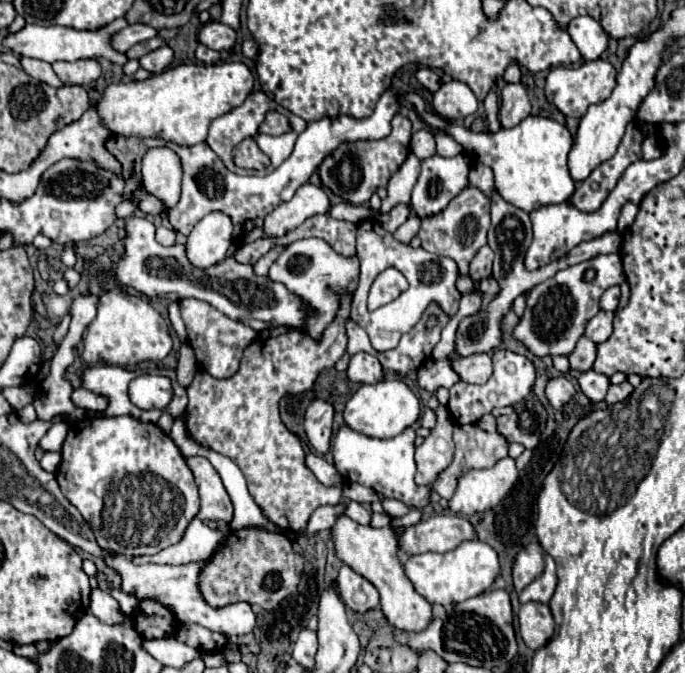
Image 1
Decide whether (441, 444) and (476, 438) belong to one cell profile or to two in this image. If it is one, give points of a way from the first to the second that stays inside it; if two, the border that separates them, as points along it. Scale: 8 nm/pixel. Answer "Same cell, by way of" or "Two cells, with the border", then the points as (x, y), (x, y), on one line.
Two cells, with the border (431, 486), (433, 481), (436, 481), (437, 477), (445, 472), (445, 469), (453, 460), (455, 444), (452, 434), (456, 424)

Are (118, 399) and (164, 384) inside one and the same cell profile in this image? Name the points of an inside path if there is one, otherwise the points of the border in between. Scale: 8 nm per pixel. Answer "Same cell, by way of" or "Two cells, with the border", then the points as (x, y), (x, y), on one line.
Two cells, with the border (136, 377), (130, 382), (130, 385), (128, 386), (129, 399), (139, 409), (143, 409), (144, 411), (148, 411), (151, 409), (164, 410)

